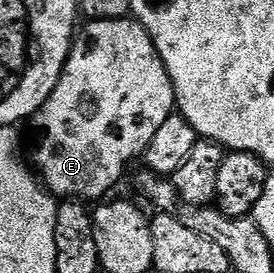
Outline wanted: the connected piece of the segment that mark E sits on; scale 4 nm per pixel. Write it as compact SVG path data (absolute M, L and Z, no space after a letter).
M132 17L120 18L119 20L99 20L98 22L90 21L89 27L85 30L85 35L78 37L74 41L70 51L69 59L65 62L65 67L61 73L59 84L51 92L51 96L43 104L43 108L38 110L31 119L31 125L37 129L37 147L33 150L33 162L36 173L39 175L42 183L47 187L50 194L61 200L90 200L89 198L104 199L117 186L117 181L125 174L125 169L133 161L140 159L144 155L145 149L151 144L151 139L155 132L159 132L163 120L167 116L175 113L175 95L173 93L173 81L169 78L167 68L155 48L153 38L149 31L145 29L142 23L134 20Z

